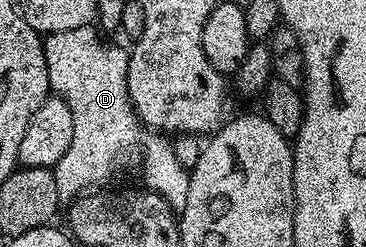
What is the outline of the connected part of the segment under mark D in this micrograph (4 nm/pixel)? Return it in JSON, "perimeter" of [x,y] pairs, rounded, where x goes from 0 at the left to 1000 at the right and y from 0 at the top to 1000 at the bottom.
{"perimeter":[[[249,101],[142,130],[123,146],[115,178],[139,372],[167,385],[186,409],[186,441],[197,441],[197,575],[186,583],[186,619],[175,619],[142,684],[153,765],[172,814],[210,806],[268,749],[254,741],[273,737],[328,660],[372,640],[404,575],[404,599],[388,619],[396,761],[448,798],[478,862],[495,862],[514,814],[519,692],[486,644],[467,587],[473,575],[434,543],[413,543],[369,466],[350,377],[352,219],[342,202],[290,206],[276,150],[270,113]]]}

